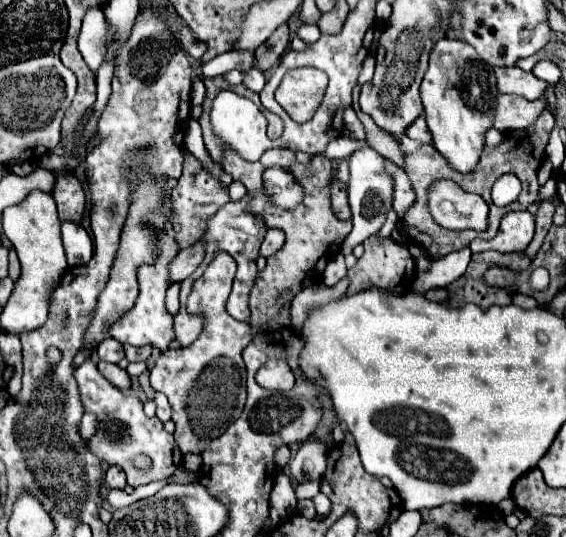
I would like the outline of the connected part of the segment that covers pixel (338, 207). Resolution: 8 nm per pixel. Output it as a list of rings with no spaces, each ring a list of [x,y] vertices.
[[[332,180],[330,184],[330,200],[332,200],[332,210],[340,220],[350,220],[350,206],[348,206],[348,196],[346,196],[346,186],[340,180]]]

